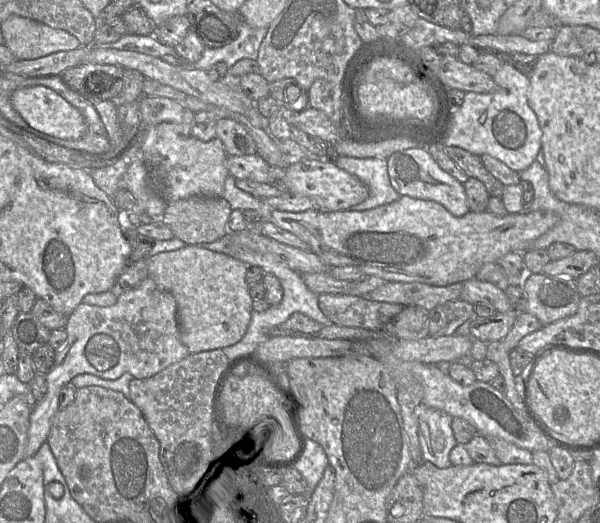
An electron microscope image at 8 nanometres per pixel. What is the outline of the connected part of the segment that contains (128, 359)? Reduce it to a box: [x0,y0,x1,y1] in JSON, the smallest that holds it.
[25,277,190,457]

